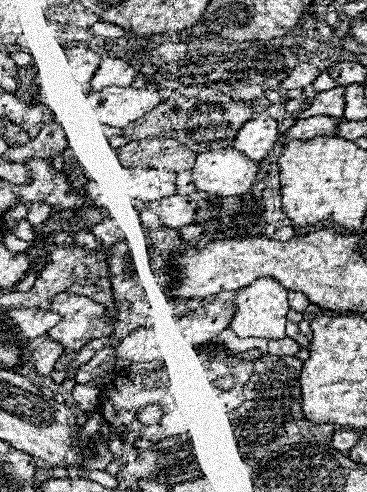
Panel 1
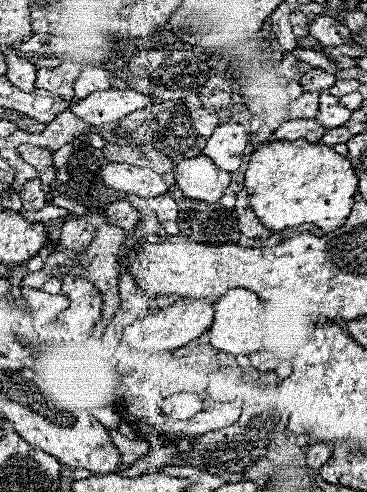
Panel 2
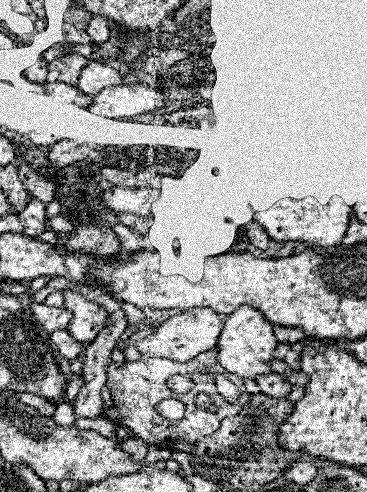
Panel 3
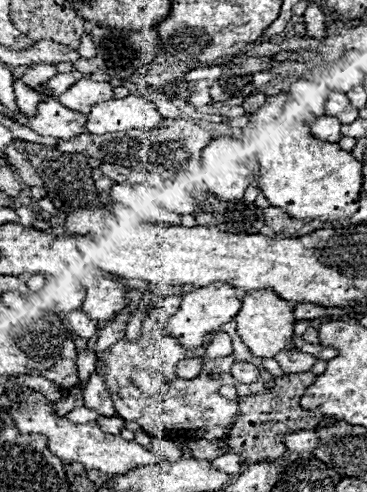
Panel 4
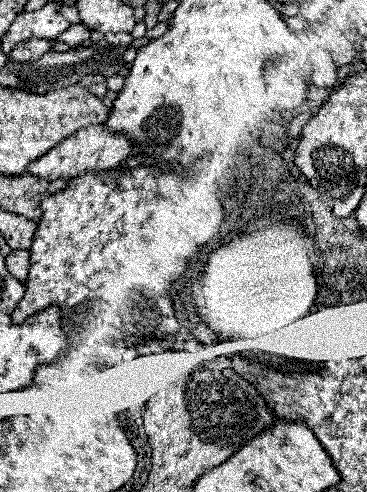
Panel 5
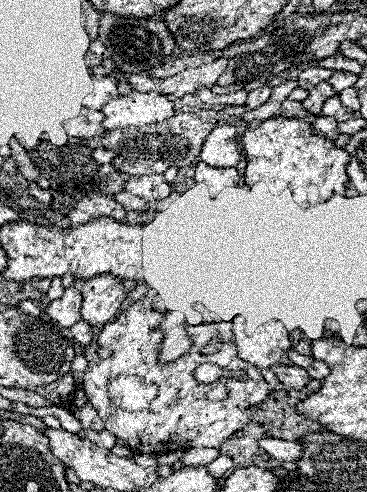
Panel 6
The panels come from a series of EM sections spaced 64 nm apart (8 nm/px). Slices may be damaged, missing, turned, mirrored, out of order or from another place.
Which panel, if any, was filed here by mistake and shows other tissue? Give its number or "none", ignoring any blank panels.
5

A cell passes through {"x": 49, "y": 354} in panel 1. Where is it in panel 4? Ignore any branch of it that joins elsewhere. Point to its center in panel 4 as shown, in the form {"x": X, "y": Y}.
{"x": 83, "y": 326}

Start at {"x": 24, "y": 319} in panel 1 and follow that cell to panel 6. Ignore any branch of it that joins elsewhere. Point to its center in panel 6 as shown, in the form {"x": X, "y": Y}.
{"x": 67, "y": 310}

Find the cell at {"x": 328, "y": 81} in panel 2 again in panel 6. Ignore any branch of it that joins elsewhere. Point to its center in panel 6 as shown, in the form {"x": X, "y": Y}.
{"x": 308, "y": 80}

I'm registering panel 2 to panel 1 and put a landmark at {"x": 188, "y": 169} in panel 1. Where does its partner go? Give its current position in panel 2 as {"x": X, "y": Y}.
{"x": 170, "y": 171}

